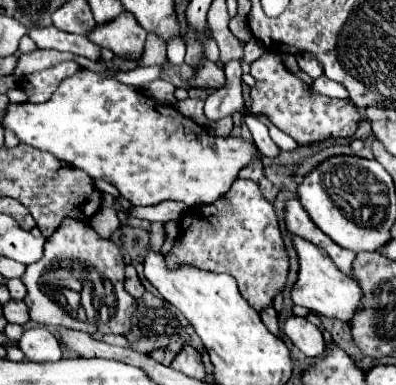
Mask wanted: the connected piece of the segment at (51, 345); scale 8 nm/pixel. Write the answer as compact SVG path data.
M33 327L23 333L19 339L19 347L29 361L59 361L59 341L45 327Z

